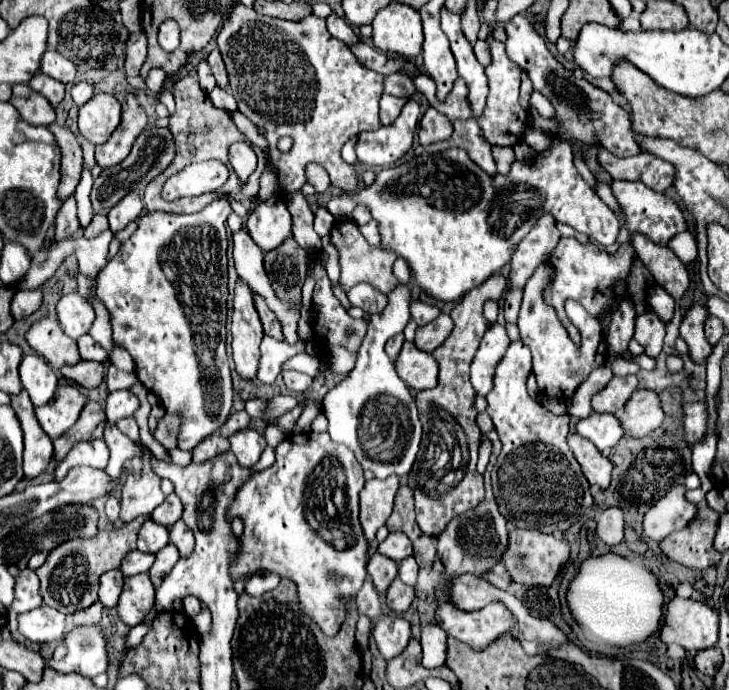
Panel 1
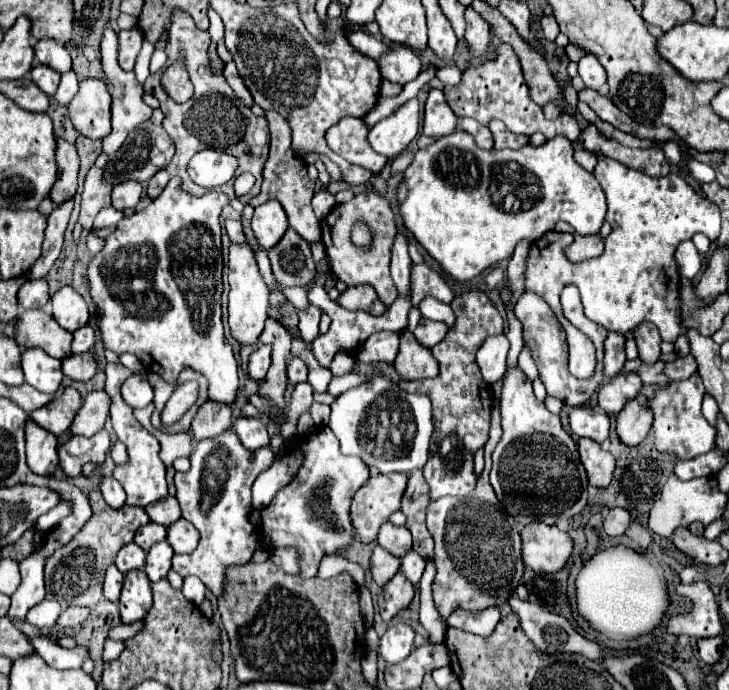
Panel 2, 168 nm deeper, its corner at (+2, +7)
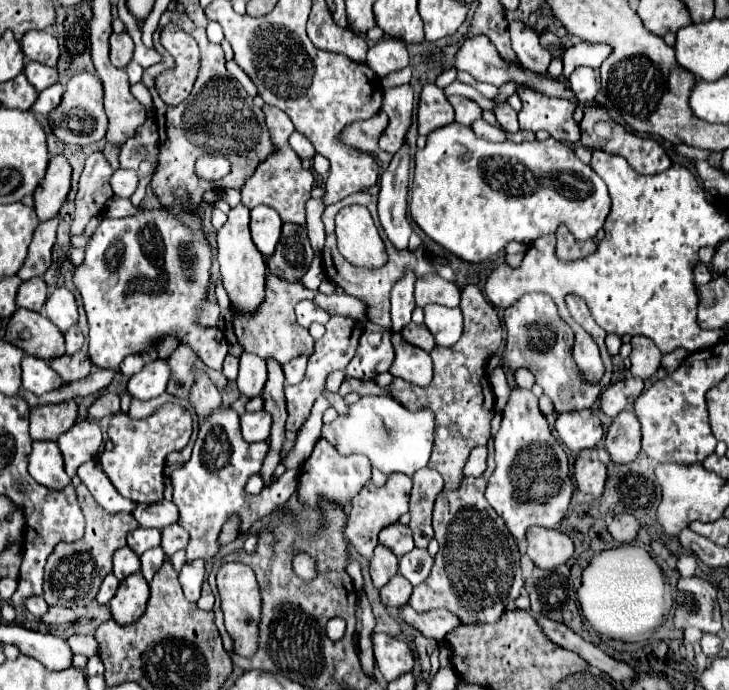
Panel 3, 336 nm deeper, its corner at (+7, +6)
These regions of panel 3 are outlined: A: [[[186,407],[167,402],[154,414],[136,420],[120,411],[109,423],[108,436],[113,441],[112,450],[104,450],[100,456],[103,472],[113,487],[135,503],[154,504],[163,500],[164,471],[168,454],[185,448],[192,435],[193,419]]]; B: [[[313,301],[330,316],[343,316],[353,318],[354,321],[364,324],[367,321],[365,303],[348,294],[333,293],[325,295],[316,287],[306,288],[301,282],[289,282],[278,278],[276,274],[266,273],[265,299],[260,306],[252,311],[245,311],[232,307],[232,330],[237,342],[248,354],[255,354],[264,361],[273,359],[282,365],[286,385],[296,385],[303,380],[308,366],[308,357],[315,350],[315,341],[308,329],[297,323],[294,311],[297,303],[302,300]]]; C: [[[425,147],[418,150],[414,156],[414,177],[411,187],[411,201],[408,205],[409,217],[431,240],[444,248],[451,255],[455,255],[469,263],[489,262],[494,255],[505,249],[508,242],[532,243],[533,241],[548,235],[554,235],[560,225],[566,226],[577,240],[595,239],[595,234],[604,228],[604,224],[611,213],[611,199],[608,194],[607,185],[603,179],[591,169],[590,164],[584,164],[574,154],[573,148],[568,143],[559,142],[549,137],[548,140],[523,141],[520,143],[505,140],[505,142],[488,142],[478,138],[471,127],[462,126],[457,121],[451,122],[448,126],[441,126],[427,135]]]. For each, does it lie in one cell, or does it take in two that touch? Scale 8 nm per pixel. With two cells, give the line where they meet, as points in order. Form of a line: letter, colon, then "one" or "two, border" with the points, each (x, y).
A: one
B: two, border (308, 356), (304, 353), (299, 354), (282, 365)
C: one

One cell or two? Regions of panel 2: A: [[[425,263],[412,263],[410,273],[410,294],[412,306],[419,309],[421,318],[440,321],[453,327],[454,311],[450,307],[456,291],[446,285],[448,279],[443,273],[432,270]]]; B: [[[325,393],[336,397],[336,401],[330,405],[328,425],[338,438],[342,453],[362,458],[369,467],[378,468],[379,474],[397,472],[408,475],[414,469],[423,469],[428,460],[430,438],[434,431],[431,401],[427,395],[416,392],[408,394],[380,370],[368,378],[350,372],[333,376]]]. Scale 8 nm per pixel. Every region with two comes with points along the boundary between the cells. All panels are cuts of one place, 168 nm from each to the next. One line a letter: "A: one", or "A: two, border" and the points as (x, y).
A: two, border (448, 303), (433, 296), (426, 296), (417, 306)
B: two, border (366, 379), (344, 390), (336, 397)

